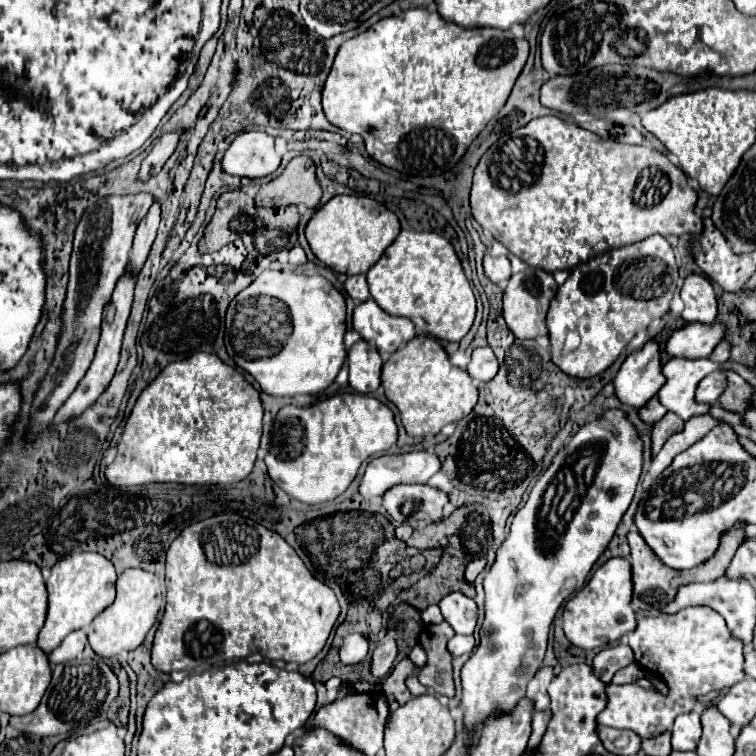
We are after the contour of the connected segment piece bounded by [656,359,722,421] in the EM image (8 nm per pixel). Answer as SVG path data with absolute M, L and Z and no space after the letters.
M670 359L662 365L666 383L660 387L656 397L682 421L688 421L692 415L704 415L708 413L710 405L696 403L692 395L696 391L696 383L720 367L722 363L712 363L710 359Z

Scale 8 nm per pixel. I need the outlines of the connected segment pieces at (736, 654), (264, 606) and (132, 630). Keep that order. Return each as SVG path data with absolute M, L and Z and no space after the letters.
M684 607L672 615L642 617L638 627L628 633L628 645L634 651L634 661L644 663L644 671L652 671L662 677L670 687L668 695L652 689L642 689L640 685L608 685L608 705L598 715L600 725L616 729L632 729L642 739L660 735L672 729L676 715L688 713L696 705L696 695L706 695L712 689L728 689L743 681L744 655L740 643L728 635L724 619L712 607Z
M228 513L228 515L214 515L210 519L204 519L204 521L198 521L190 527L186 527L174 541L172 545L168 547L166 551L166 609L164 609L164 615L160 619L160 625L156 629L156 637L154 637L154 645L152 645L152 665L158 669L158 671L164 671L164 673L170 673L170 671L206 671L206 669L214 669L214 667L220 667L224 663L224 659L234 659L234 657L248 657L248 655L262 655L264 659L270 659L270 661L276 661L276 659L282 659L282 661L294 661L294 663L306 663L310 661L312 657L316 657L324 645L326 645L326 639L340 615L340 605L338 605L338 599L334 595L334 591L324 585L322 581L318 581L302 563L302 559L296 555L296 551L274 531L262 527L260 523L254 523L250 519L244 519L240 517L238 513Z
M128 569L118 575L116 583L116 599L96 615L94 623L88 627L88 643L100 657L114 657L120 651L136 649L150 627L156 623L158 611L162 607L162 587L156 575L146 573L142 569Z

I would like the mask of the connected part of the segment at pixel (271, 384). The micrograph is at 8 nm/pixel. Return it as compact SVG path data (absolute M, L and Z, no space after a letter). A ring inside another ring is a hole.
M262 271L244 291L240 291L226 311L226 351L238 367L248 371L268 395L286 397L298 393L324 391L338 375L344 359L346 303L342 293L320 275L296 275L284 271Z

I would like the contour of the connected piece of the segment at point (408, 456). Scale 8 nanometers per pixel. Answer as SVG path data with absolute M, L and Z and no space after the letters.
M426 451L380 455L368 463L358 491L364 499L382 497L392 485L426 483L438 469L440 459Z

